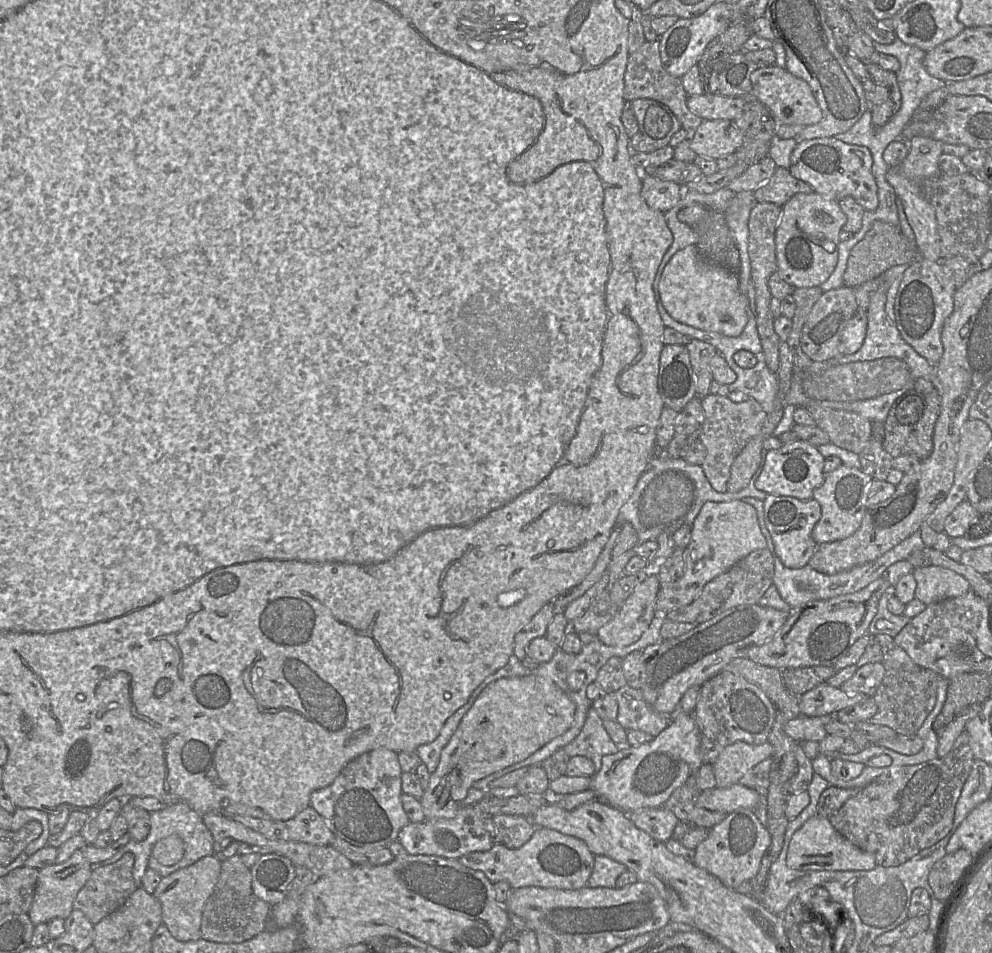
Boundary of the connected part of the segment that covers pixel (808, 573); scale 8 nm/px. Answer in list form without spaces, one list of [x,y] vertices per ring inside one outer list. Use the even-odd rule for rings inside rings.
[[[745,497],[742,500],[753,506],[756,510],[759,527],[767,542],[767,548],[774,556],[773,584],[777,588],[781,598],[791,607],[791,609],[801,607],[802,605],[810,601],[827,600],[837,596],[858,592],[861,589],[868,586],[873,581],[875,581],[876,579],[878,579],[879,577],[881,577],[883,572],[890,565],[900,560],[906,560],[909,554],[911,554],[915,550],[923,549],[925,547],[920,532],[917,531],[902,542],[900,542],[898,545],[884,553],[879,558],[833,575],[826,575],[820,573],[808,564],[797,569],[788,568],[783,565],[783,563],[775,553],[771,535],[768,529],[766,528],[764,522],[763,501],[753,497]]]

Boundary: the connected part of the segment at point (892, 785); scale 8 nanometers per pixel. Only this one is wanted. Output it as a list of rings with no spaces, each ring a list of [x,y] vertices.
[[[963,731],[944,757],[916,765],[895,767],[863,788],[828,787],[819,798],[816,814],[829,818],[833,827],[842,836],[863,851],[872,854],[878,866],[899,866],[921,850],[936,844],[950,832],[956,804],[971,772],[973,761],[969,735]]]

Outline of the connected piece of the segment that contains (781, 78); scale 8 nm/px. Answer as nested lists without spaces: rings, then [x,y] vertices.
[[[769,65],[751,74],[752,96],[765,105],[778,124],[809,126],[821,121],[823,114],[809,84],[787,69]]]

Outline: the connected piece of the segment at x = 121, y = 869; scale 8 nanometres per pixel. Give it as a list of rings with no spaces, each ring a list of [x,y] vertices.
[[[126,853],[113,864],[92,868],[92,874],[76,896],[73,908],[82,911],[89,921],[96,925],[121,907],[138,888],[132,874],[134,862],[134,855]]]

